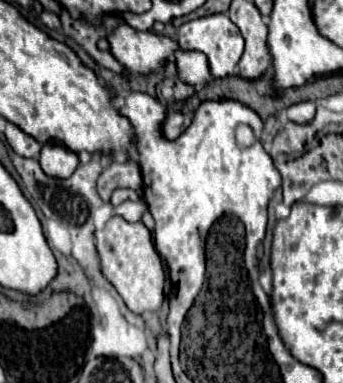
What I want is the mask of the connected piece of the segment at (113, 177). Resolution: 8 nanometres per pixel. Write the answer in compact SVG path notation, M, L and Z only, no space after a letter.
M113 161L99 177L97 181L97 191L103 203L109 203L111 193L119 187L131 187L141 195L141 169L137 167L137 161L125 161L117 163Z

